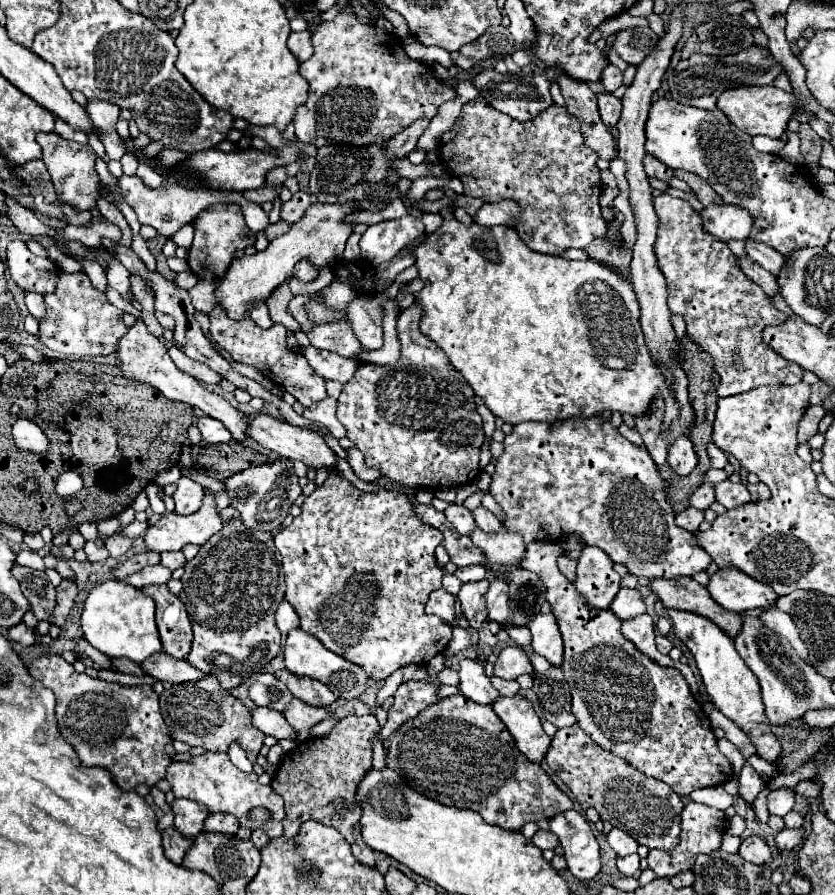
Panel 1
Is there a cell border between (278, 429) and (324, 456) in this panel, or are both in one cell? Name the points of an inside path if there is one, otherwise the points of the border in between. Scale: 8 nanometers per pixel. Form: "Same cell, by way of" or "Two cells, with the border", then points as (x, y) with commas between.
Same cell, by way of (302, 451)

